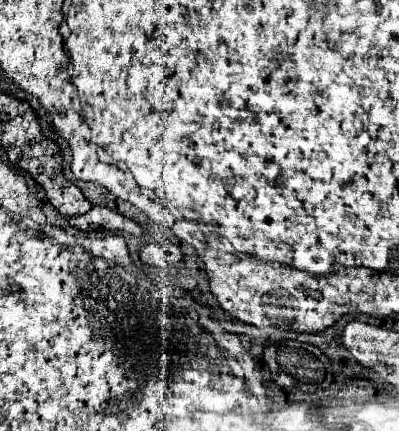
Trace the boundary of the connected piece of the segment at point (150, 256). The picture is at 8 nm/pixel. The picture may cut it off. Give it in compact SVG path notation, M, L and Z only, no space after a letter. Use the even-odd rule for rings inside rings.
M150 242L150 244L142 246L142 248L140 248L140 260L146 262L146 264L152 264L152 266L158 266L158 268L164 268L164 266L170 264L170 262L166 260L164 246L158 244L158 242Z

